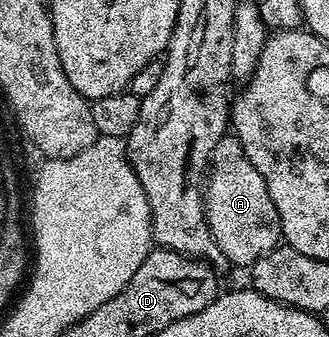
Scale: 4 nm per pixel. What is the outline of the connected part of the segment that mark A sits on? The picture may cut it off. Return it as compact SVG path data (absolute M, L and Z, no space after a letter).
M234 135L222 136L211 156L209 175L205 180L203 209L211 236L228 265L249 266L257 262L257 258L269 254L269 250L280 247L283 231L277 206L273 206L269 190L265 190L265 178L261 178L253 162L245 158L245 150Z

